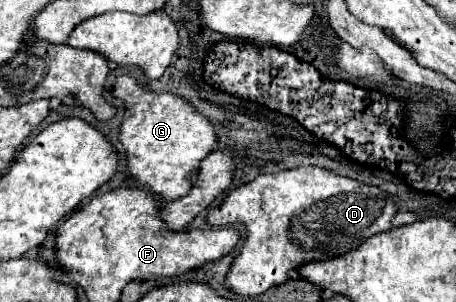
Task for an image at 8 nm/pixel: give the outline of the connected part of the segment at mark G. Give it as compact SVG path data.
M129 74L117 78L113 94L125 100L127 108L119 140L125 146L129 178L141 186L149 186L151 192L167 202L185 196L199 174L201 160L217 148L217 126L181 96L169 92L157 94Z

